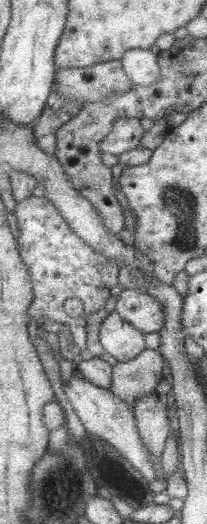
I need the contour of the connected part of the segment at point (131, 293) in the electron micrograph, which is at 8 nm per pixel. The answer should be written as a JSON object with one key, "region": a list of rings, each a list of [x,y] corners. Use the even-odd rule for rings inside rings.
{"region":[[[132,286],[120,292],[113,309],[123,321],[144,334],[156,332],[163,323],[162,305]]]}

